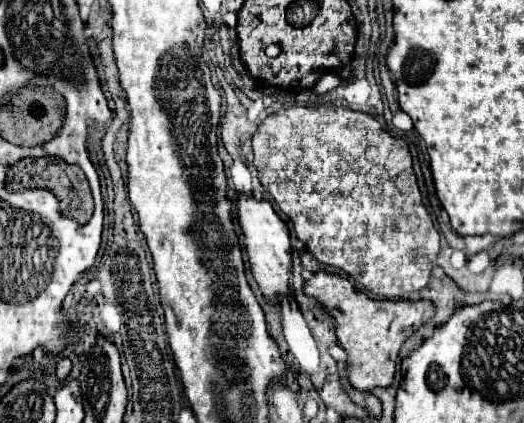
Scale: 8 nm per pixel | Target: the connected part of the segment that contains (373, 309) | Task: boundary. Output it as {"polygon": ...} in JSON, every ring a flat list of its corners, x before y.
{"polygon":[[317,271,309,281,305,281,305,293,317,297,319,303,323,303,323,307,333,315,337,323,337,339,341,347,349,353,349,381,359,391,391,387,405,337,413,333,419,325,427,323,437,309,427,299,375,301,359,291,355,285,351,285,349,279,325,271]]}

